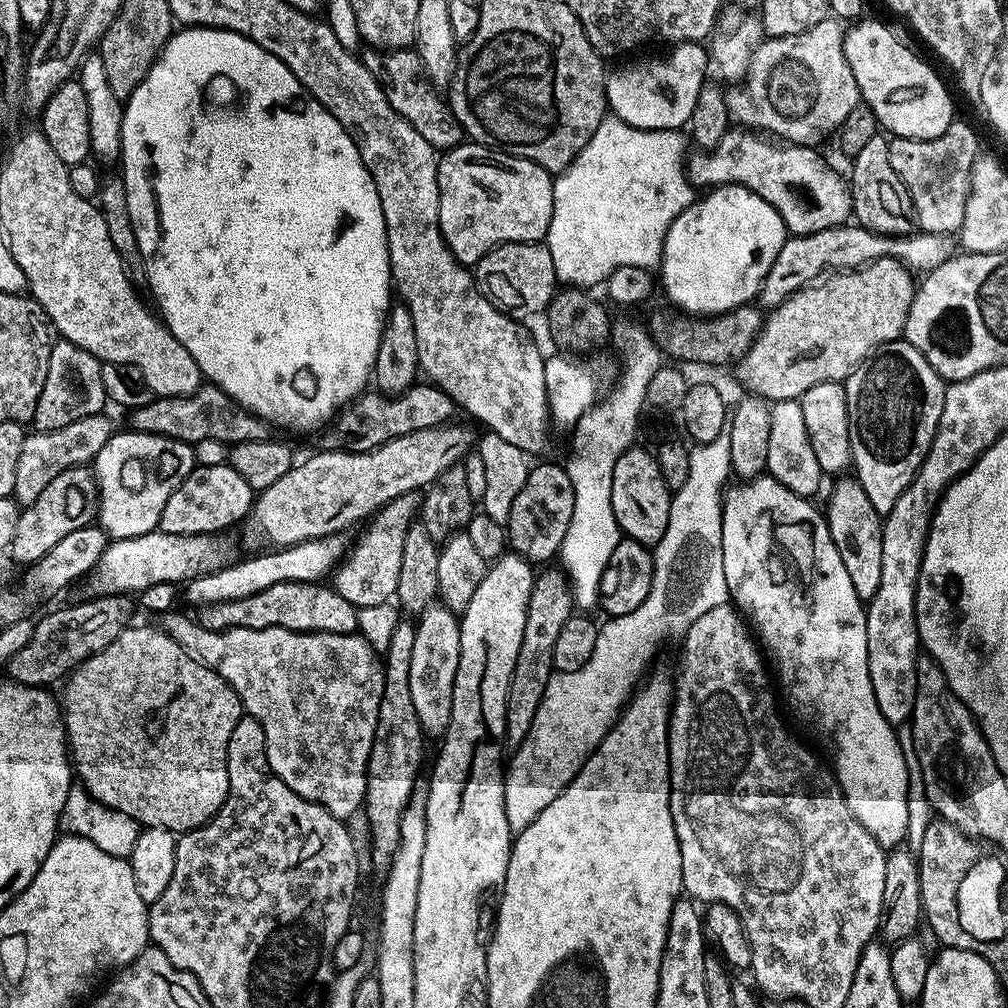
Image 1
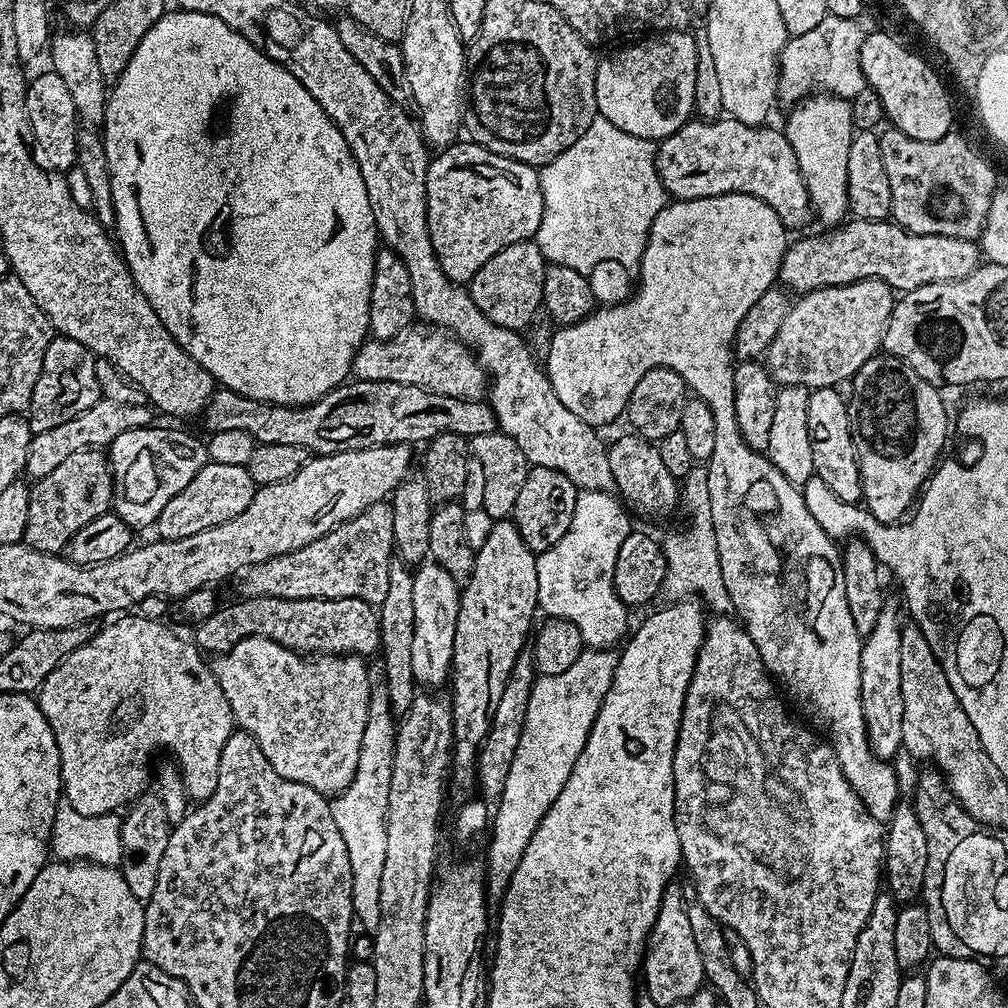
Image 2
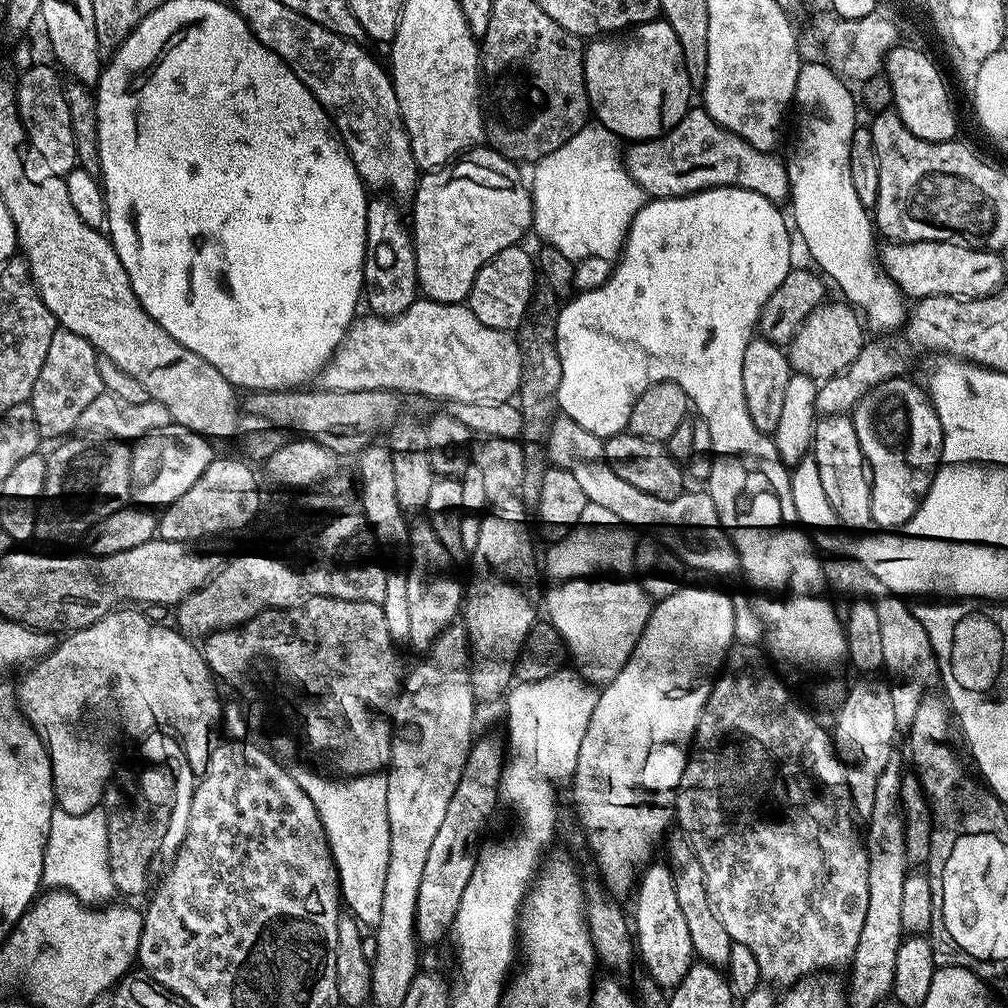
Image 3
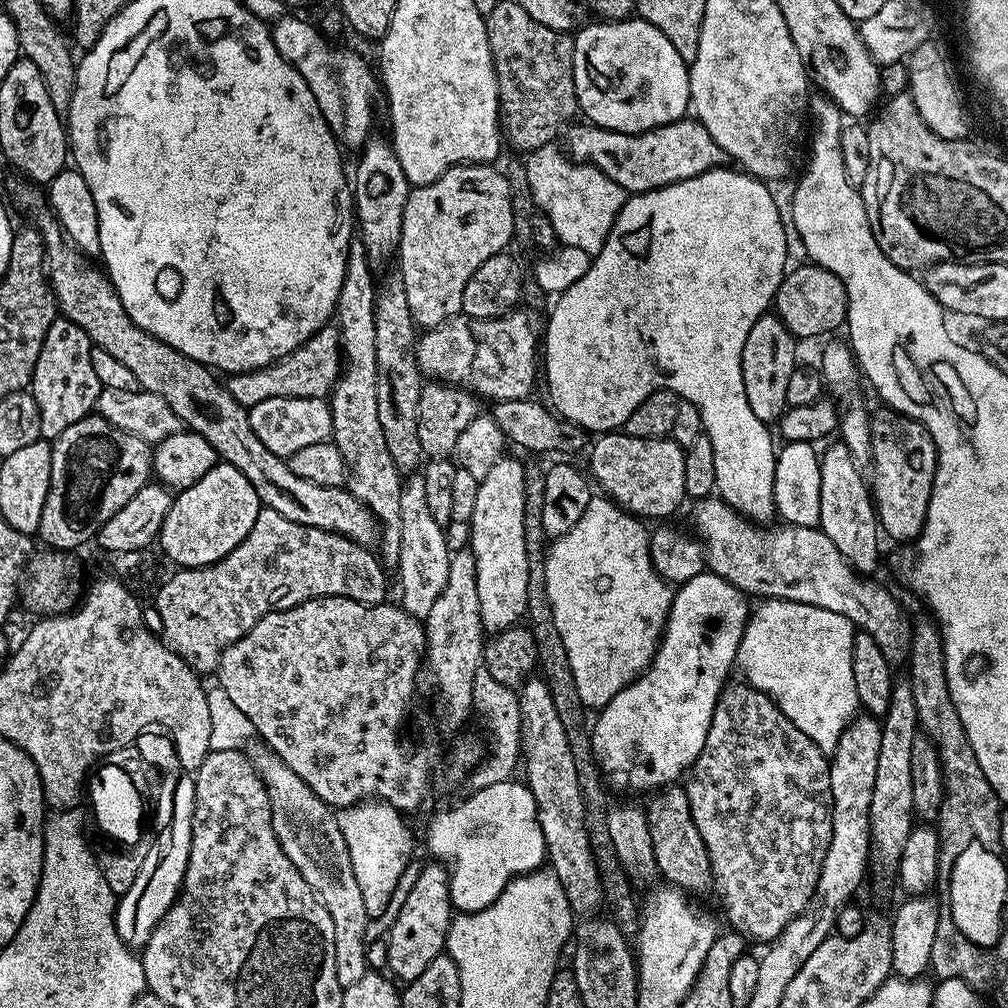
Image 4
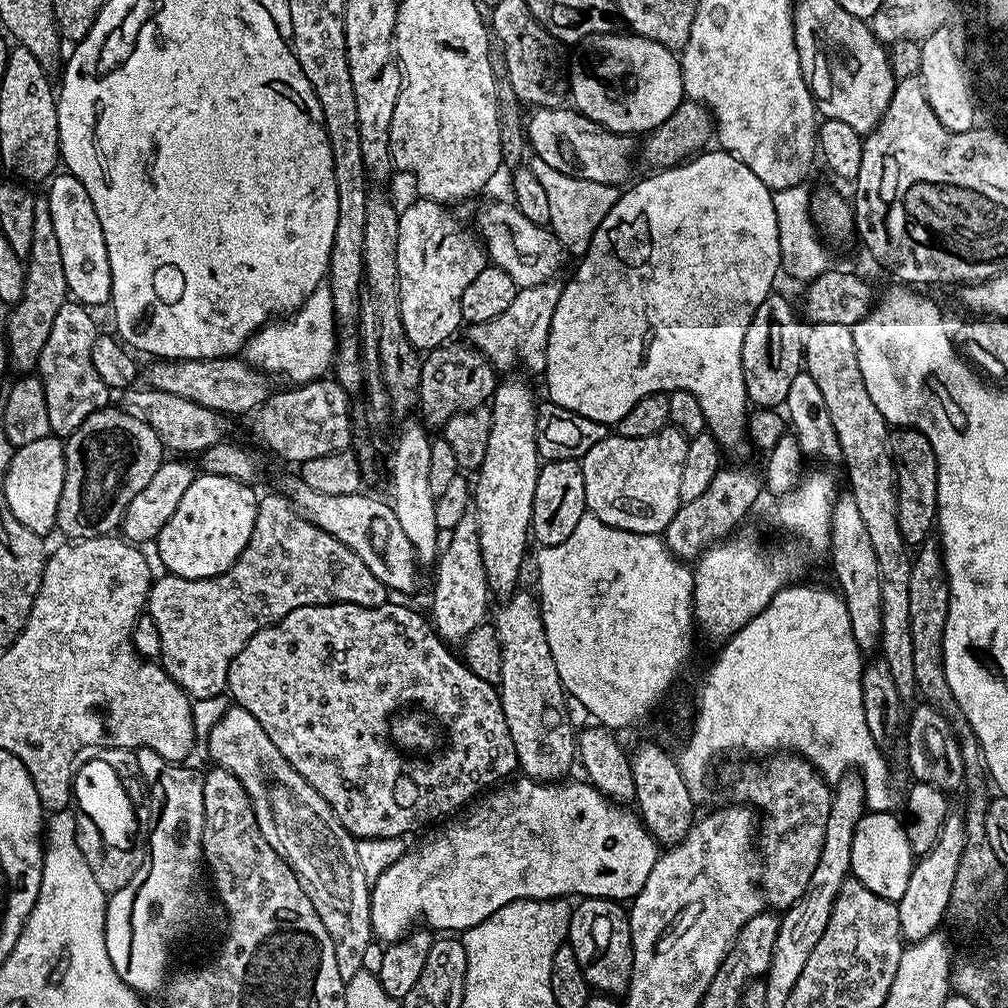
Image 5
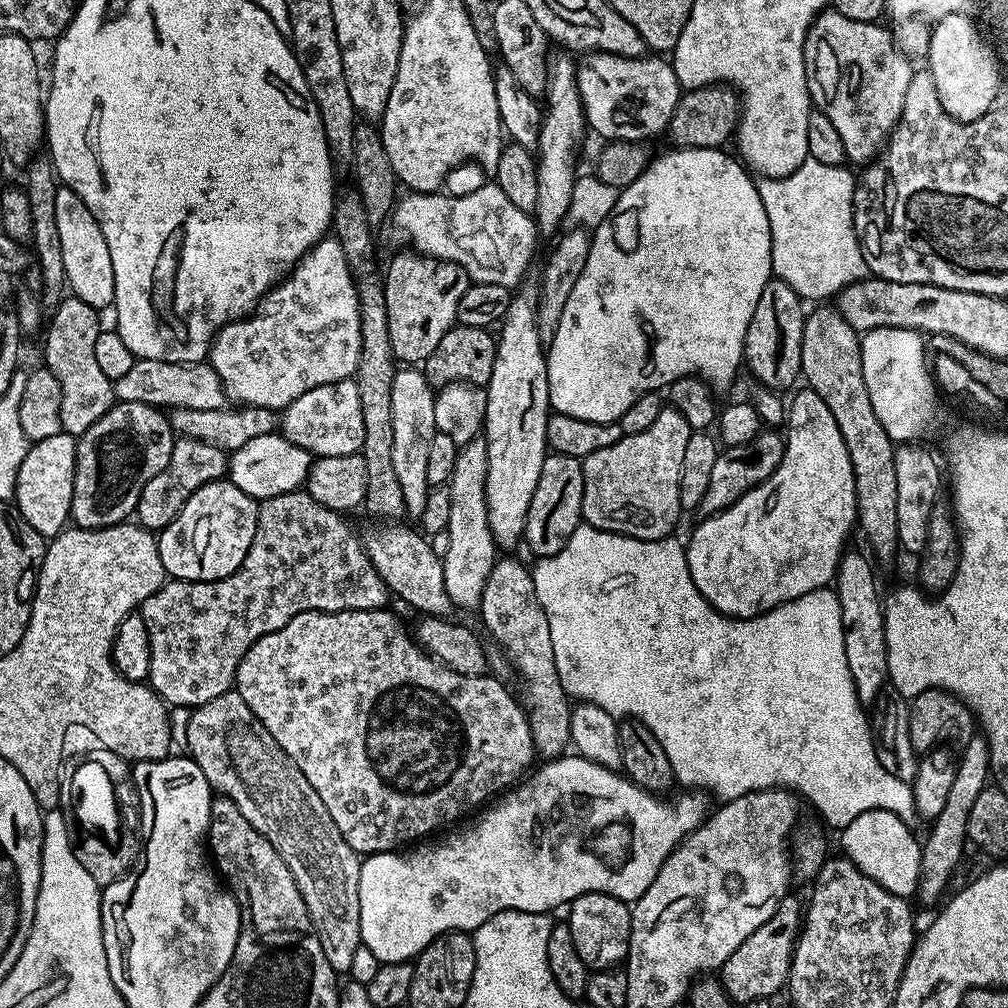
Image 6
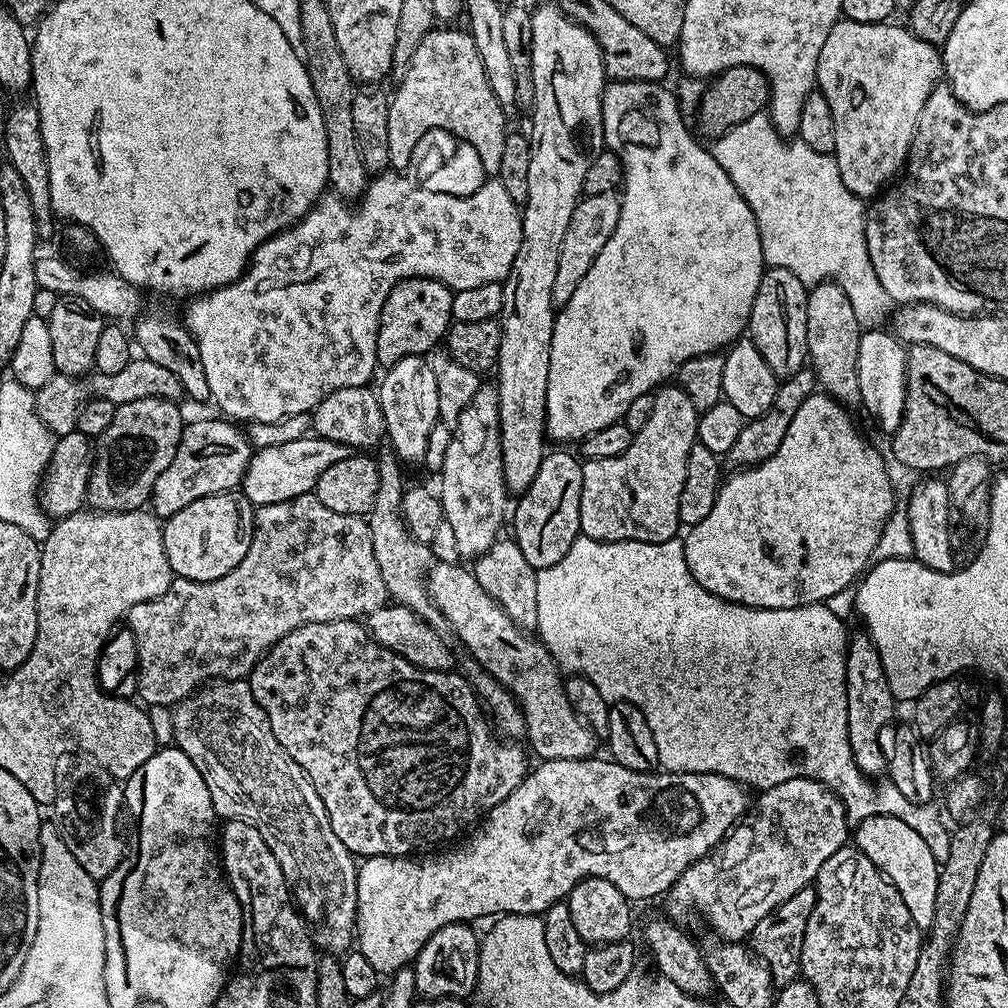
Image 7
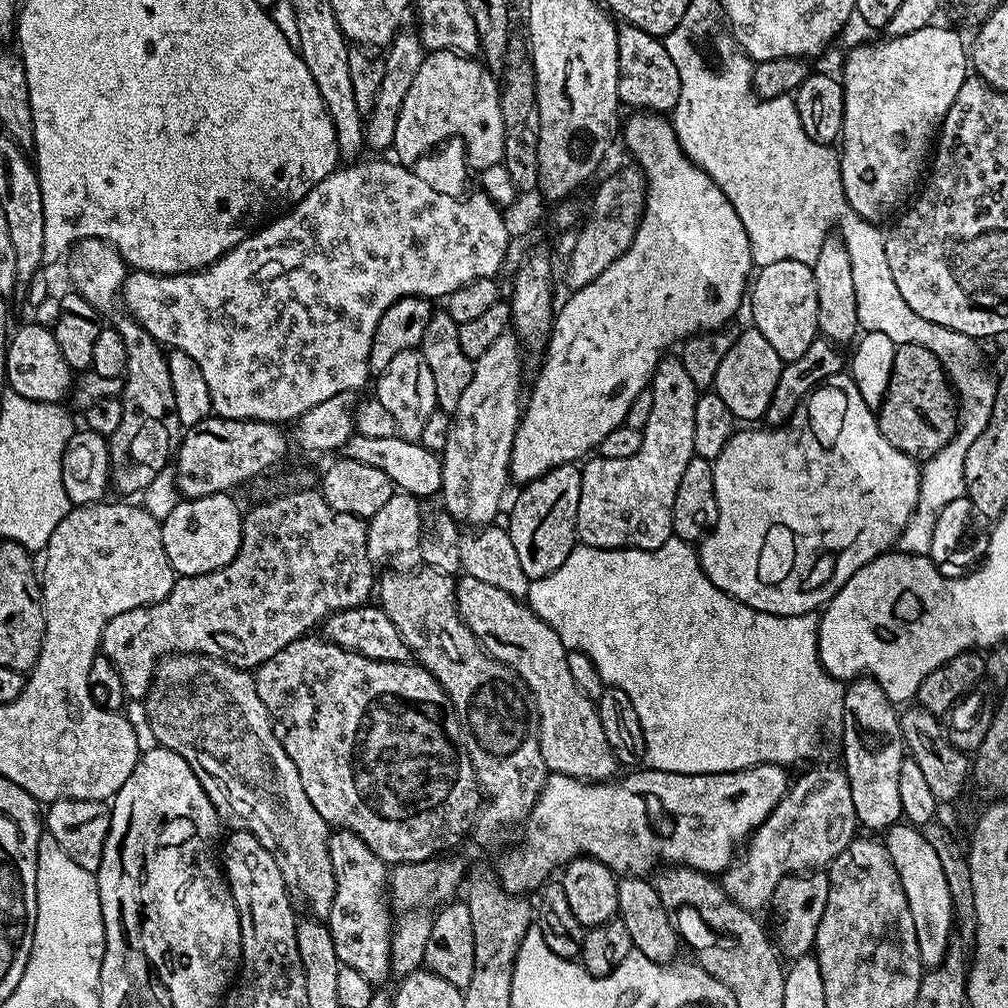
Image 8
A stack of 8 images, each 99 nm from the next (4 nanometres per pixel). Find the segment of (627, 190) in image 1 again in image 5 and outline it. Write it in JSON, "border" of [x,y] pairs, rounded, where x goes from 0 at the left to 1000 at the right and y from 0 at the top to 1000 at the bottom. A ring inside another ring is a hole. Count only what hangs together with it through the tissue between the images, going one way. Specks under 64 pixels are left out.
{"border":[[[529,158],[526,165],[530,169],[534,181],[538,181],[539,187],[546,199],[546,225],[554,240],[560,245],[561,251],[569,252],[574,256],[585,244],[593,224],[597,224],[597,216],[605,212],[609,200],[613,200],[616,192],[614,186],[597,181],[581,181],[577,177],[565,177],[546,165],[542,161]]]}

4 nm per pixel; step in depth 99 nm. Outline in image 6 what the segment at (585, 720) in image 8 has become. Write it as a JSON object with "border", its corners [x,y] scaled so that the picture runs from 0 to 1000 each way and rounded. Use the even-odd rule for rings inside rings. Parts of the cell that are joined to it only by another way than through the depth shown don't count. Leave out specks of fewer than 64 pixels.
{"border":[[[381,518],[373,522],[377,524],[366,526],[360,537],[367,558],[375,565],[386,588],[391,589],[392,594],[394,591],[399,598],[406,599],[413,609],[447,612],[450,600],[446,589],[442,587],[439,555],[431,550],[428,539],[416,527],[408,528],[399,521],[397,518]]]}

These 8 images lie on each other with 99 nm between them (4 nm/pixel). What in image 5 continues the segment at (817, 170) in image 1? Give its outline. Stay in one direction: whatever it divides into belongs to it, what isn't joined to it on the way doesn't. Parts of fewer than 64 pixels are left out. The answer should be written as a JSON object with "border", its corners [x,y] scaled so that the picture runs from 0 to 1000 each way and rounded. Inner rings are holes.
{"border":[[[570,106],[528,107],[522,115],[522,136],[523,146],[528,151],[532,150],[531,158],[542,161],[542,165],[565,177],[577,177],[581,181],[597,181],[608,185],[622,184],[628,178],[628,136],[598,127],[593,121],[572,111]]]}

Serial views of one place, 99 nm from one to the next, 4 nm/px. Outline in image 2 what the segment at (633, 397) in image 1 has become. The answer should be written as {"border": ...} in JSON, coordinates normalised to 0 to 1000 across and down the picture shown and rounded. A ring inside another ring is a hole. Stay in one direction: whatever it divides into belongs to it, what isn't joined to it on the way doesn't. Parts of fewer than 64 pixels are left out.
{"border":[[[572,487],[565,526],[562,526],[546,546],[535,549],[532,554],[535,606],[541,607],[539,610],[544,613],[557,611],[569,617],[584,644],[614,640],[624,626],[625,604],[609,585],[609,558],[613,558],[613,545],[629,526],[622,511],[620,501],[606,487]]]}

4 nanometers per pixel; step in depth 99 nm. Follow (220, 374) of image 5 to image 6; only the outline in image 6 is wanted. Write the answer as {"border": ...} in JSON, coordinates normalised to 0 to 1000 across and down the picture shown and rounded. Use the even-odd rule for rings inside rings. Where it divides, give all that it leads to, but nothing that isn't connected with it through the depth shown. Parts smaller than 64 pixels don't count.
{"border":[[[138,355],[129,363],[121,375],[113,378],[116,398],[152,401],[160,407],[188,405],[188,407],[216,407],[223,404],[222,380],[220,375],[205,359],[197,361],[178,361],[177,359],[157,359]]]}

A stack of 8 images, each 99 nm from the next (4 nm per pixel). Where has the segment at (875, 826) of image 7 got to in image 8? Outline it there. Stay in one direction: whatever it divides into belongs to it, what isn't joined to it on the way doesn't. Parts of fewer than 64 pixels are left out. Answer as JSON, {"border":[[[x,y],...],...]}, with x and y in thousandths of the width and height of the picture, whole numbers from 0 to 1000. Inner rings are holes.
{"border":[[[894,815],[876,826],[877,842],[891,863],[895,883],[899,883],[899,895],[903,895],[903,908],[907,910],[907,927],[911,931],[913,955],[918,961],[933,958],[938,944],[940,943],[942,930],[946,925],[946,900],[943,897],[942,882],[938,879],[938,866],[930,845],[917,830],[912,820]]]}

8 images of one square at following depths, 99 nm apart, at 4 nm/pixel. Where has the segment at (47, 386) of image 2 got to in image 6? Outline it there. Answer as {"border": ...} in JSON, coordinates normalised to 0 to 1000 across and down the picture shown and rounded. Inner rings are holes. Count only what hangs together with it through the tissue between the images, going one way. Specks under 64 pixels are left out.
{"border":[[[67,294],[61,297],[53,310],[55,312],[48,325],[48,334],[44,337],[43,360],[54,371],[54,375],[58,375],[62,385],[60,424],[78,435],[116,400],[115,387],[112,378],[101,371],[93,355],[93,338],[101,328],[96,307],[86,304],[80,297]]]}

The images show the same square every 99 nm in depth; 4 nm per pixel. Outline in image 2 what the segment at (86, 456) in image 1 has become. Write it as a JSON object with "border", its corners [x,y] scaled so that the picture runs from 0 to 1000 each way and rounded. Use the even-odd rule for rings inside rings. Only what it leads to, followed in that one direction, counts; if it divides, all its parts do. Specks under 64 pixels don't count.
{"border":[[[101,395],[97,399],[93,399],[93,403],[89,403],[89,407],[81,407],[81,411],[77,411],[77,415],[69,415],[69,419],[62,419],[62,423],[53,423],[50,427],[35,430],[30,438],[30,450],[26,450],[24,467],[29,473],[32,471],[33,477],[41,476],[46,470],[52,469],[61,458],[65,458],[65,454],[69,454],[69,450],[77,450],[81,446],[90,444],[106,445],[113,438],[113,435],[117,435],[117,431],[125,431],[125,427],[148,424],[152,420],[151,412],[153,412],[152,406],[147,401],[113,399]]]}

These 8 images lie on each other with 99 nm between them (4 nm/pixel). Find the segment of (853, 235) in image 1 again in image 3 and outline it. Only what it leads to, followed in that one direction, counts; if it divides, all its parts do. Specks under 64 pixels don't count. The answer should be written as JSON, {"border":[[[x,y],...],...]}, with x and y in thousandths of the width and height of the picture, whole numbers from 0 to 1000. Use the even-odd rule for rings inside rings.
{"border":[[[877,240],[872,243],[871,257],[873,265],[889,281],[898,295],[906,299],[918,298],[924,294],[941,294],[951,298],[969,298],[986,292],[991,286],[997,285],[996,257],[991,250],[981,250],[979,246],[959,246],[956,242],[938,240],[907,240],[894,242],[892,240]]]}

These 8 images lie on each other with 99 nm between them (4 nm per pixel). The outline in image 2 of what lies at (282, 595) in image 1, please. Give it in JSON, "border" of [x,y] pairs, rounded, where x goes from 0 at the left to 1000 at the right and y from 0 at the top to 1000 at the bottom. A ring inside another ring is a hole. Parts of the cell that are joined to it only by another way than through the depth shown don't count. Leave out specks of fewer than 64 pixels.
{"border":[[[243,591],[234,593],[231,599],[215,602],[208,613],[193,620],[195,643],[206,649],[221,649],[226,647],[240,633],[263,631],[285,643],[291,643],[299,649],[352,649],[369,653],[377,646],[377,613],[374,604],[355,593],[335,593],[334,595],[309,595],[300,593],[272,593],[271,591]]]}

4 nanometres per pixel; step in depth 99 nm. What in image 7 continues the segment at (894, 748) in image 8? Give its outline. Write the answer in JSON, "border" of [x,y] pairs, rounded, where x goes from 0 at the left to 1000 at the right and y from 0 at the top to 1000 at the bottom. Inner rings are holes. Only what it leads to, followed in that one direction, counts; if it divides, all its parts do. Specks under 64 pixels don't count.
{"border":[[[853,625],[850,631],[848,628],[842,634],[839,649],[839,722],[847,756],[862,772],[869,772],[872,766],[874,769],[878,765],[879,755],[873,739],[873,729],[877,722],[886,717],[885,705],[889,701],[891,695],[883,685],[873,647],[861,632],[860,626]]]}

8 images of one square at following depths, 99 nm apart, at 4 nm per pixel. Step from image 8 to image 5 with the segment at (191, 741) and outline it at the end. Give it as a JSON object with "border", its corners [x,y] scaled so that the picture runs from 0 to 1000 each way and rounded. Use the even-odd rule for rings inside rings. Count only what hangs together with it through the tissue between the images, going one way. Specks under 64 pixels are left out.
{"border":[[[226,700],[208,724],[204,739],[207,748],[210,749],[209,757],[228,764],[228,768],[232,768],[236,776],[240,776],[250,797],[258,826],[264,831],[264,835],[268,835],[270,842],[293,863],[298,878],[310,892],[315,911],[319,911],[319,919],[323,919],[323,927],[327,927],[327,935],[331,935],[331,954],[335,954],[335,966],[339,966],[343,974],[351,970],[351,966],[361,963],[359,949],[363,946],[363,938],[371,935],[369,886],[367,874],[356,858],[354,830],[348,829],[344,821],[339,819],[339,815],[335,815],[331,804],[327,804],[319,788],[315,788],[315,784],[312,784],[312,780],[308,780],[308,776],[304,776],[304,772],[300,772],[300,768],[296,768],[296,764],[288,760],[288,756],[278,747],[276,740],[268,736],[268,728],[264,728],[260,720],[256,720],[256,712],[252,712],[248,704]]]}

